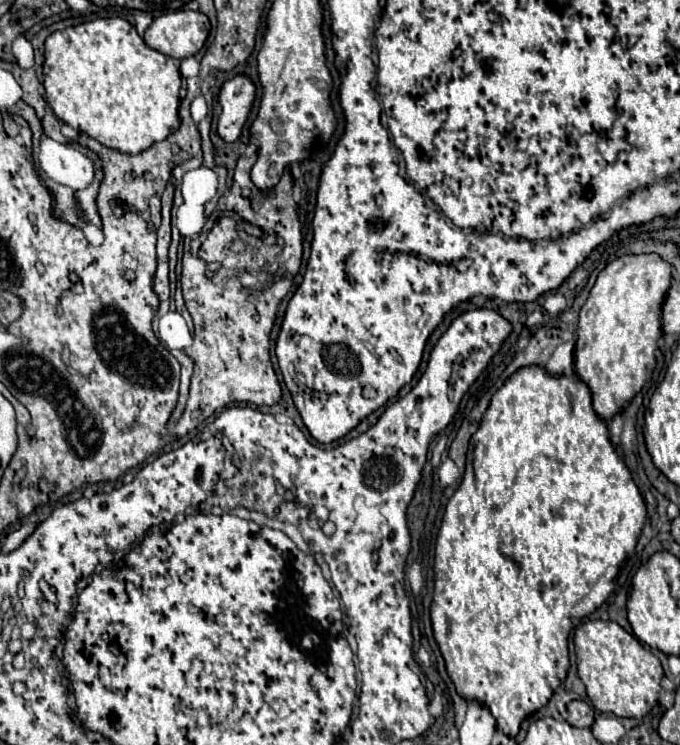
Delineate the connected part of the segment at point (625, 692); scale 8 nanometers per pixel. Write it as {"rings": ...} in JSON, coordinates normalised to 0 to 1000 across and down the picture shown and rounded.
{"rings":[[[862,832],[844,848],[844,867],[847,867],[847,891],[850,891],[850,910],[862,921],[862,932],[874,950],[882,956],[906,958],[909,964],[944,964],[950,961],[965,945],[971,934],[971,913],[976,907],[971,886],[947,867],[932,851],[921,848],[900,832]]]}

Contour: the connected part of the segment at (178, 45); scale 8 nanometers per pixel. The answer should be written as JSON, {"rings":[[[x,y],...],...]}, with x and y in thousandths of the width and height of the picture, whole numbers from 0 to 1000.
{"rings":[[[262,13],[232,21],[212,46],[212,56],[259,81],[285,75],[303,56],[309,30],[297,16]]]}

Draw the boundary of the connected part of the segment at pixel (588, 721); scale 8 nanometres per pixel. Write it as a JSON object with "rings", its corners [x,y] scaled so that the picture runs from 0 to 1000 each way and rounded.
{"rings":[[[841,940],[835,945],[835,972],[847,977],[865,977],[874,969],[874,953],[859,940]]]}

